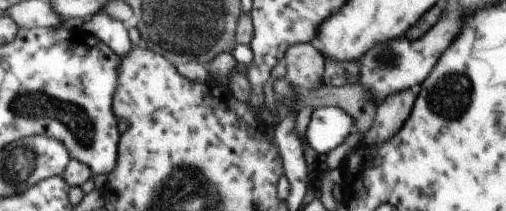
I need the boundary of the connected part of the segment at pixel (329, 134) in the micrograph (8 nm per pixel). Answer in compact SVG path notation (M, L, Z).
M336 106L316 108L305 133L308 152L328 154L354 131L354 120Z

